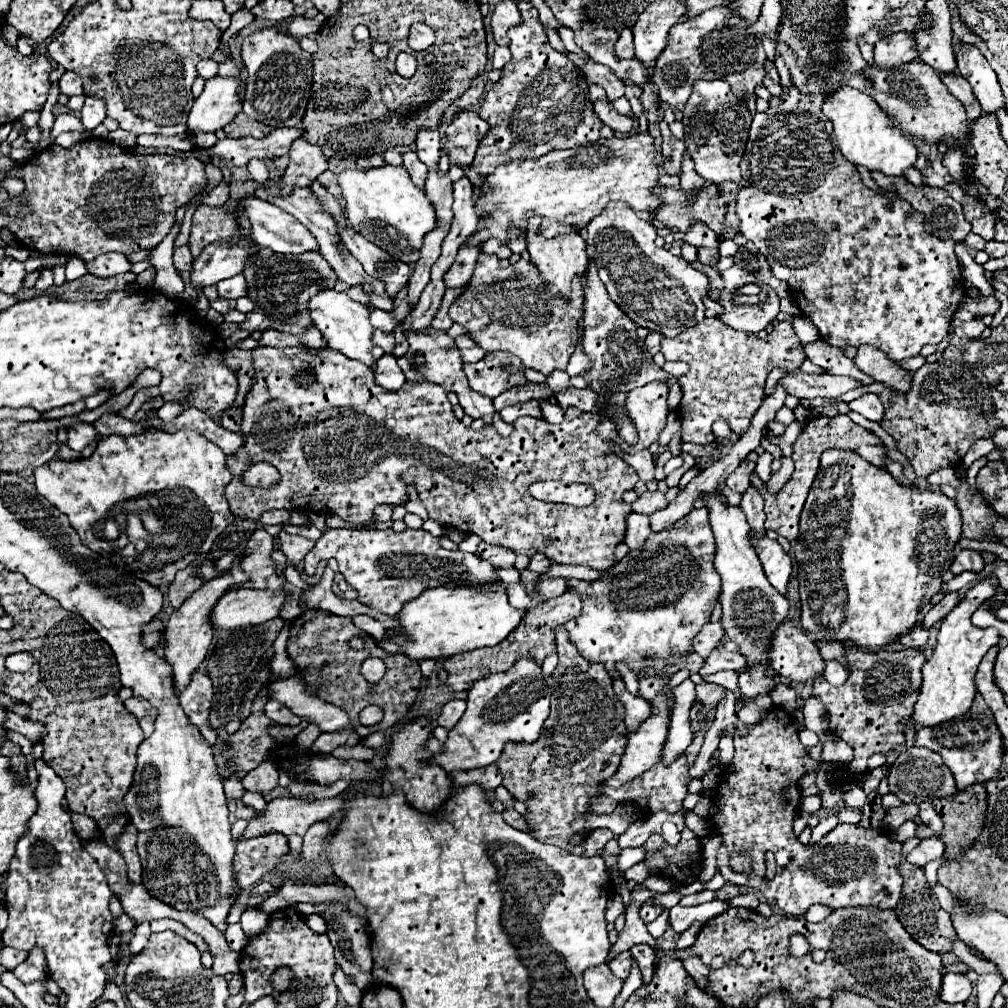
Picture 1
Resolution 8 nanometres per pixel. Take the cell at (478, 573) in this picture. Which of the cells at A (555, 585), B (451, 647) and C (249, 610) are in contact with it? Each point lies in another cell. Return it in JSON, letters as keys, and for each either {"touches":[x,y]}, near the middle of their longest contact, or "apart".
{"A":"apart","B":{"touches":[447,586]},"C":"apart"}

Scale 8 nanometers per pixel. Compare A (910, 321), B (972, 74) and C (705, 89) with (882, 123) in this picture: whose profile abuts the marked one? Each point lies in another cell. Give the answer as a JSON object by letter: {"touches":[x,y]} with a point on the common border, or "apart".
{"A":{"touches":[835,134]},"B":"apart","C":"apart"}

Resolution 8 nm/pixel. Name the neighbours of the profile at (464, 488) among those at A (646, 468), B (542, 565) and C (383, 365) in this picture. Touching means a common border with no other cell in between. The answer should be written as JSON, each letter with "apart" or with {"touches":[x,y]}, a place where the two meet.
{"A":{"touches":[630,466]},"B":{"touches":[542,554]},"C":{"touches":[382,386]}}

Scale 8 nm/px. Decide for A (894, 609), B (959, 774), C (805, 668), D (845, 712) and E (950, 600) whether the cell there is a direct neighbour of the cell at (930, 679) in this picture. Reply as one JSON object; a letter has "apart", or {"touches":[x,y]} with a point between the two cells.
{"A":"apart","B":{"touches":[943,721]},"C":"apart","D":{"touches":[918,694]},"E":{"touches":[952,610]}}

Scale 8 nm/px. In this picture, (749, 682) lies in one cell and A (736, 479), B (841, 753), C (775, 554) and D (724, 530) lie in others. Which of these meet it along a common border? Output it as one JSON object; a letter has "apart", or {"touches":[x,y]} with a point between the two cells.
{"A":"apart","B":"apart","C":"apart","D":{"touches":[766,669]}}

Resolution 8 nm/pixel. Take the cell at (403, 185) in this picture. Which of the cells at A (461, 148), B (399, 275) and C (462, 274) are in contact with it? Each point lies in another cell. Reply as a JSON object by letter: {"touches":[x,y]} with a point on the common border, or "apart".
{"A":"apart","B":{"touches":[376,244]},"C":"apart"}

